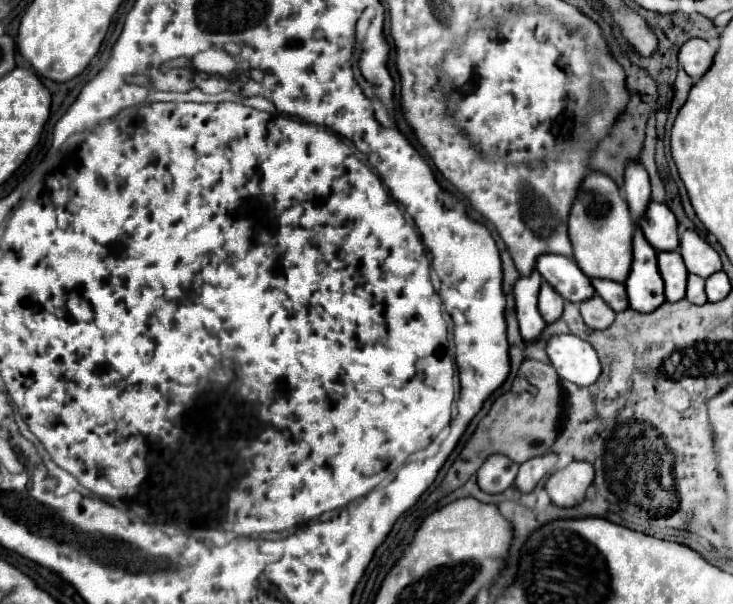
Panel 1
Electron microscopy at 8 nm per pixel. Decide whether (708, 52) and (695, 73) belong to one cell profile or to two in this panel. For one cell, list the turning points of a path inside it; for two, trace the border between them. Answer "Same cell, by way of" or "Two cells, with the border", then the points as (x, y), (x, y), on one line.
Same cell, by way of (704, 63)

